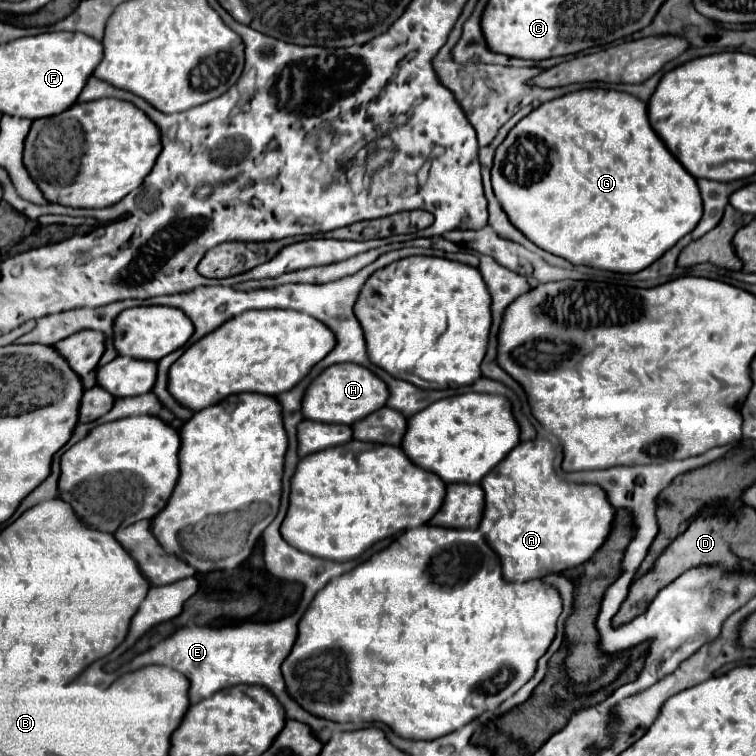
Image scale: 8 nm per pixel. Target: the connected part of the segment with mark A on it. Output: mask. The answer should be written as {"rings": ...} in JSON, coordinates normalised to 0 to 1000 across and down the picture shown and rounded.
{"rings":[[[692,583],[636,636],[642,676],[634,700],[660,734],[671,769],[681,769],[687,761],[689,769],[716,766],[779,742],[808,700],[813,676],[795,644],[745,636],[731,620],[731,607],[726,583]]]}

